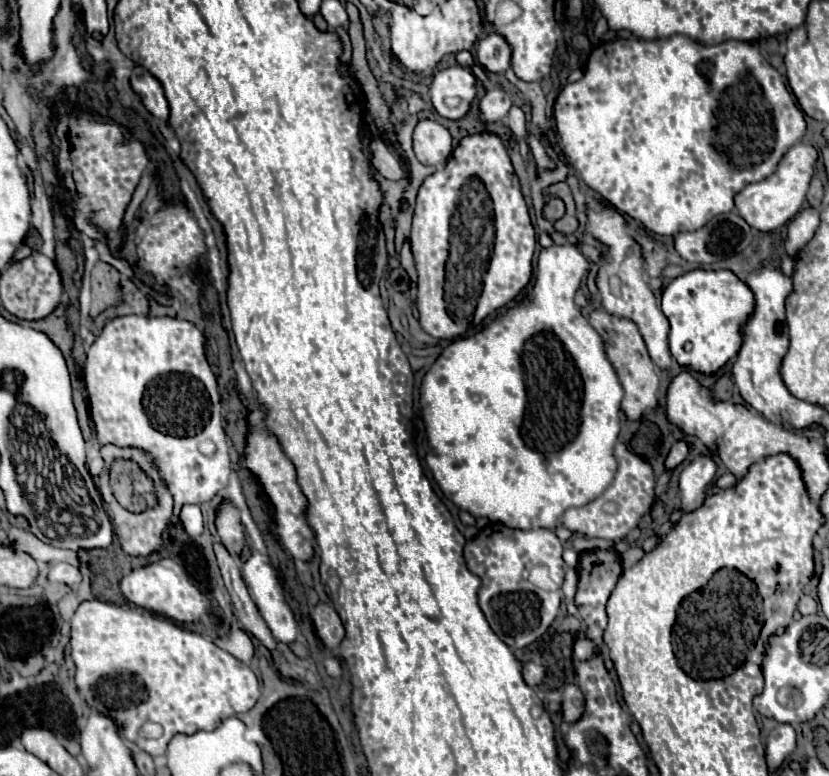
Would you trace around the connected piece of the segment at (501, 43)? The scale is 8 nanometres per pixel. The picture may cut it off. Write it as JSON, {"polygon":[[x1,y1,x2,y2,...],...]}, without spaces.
{"polygon":[[490,33,478,43,478,63,484,69,502,73,510,67,510,59,512,59,512,49,502,35]]}

